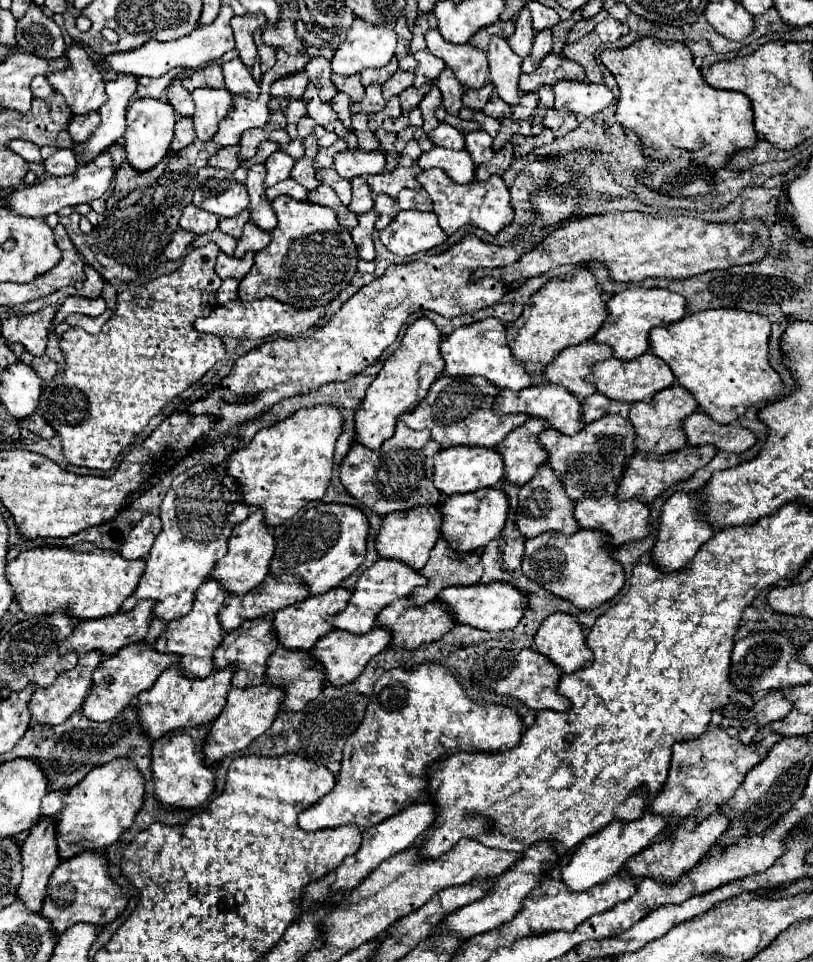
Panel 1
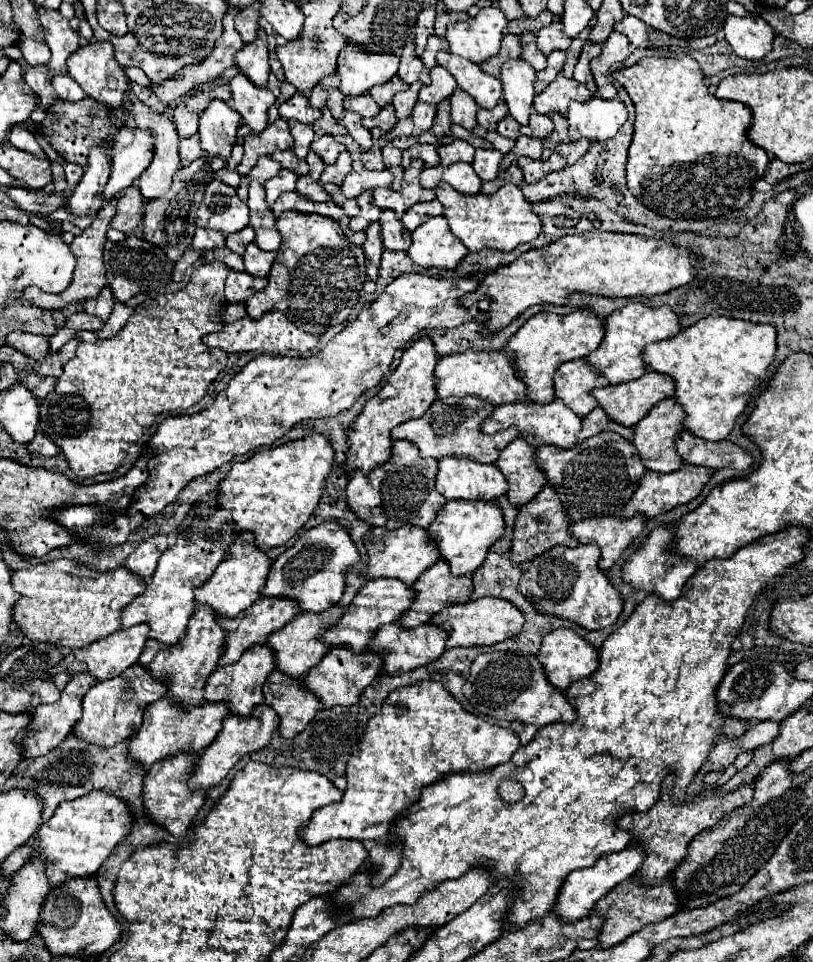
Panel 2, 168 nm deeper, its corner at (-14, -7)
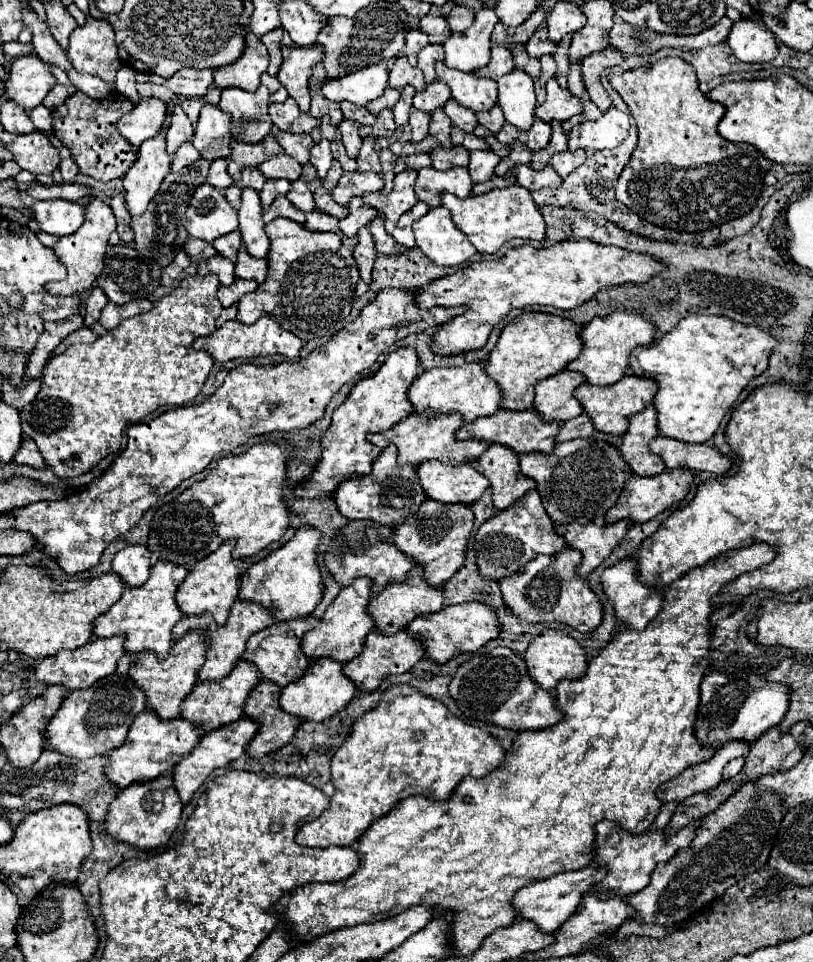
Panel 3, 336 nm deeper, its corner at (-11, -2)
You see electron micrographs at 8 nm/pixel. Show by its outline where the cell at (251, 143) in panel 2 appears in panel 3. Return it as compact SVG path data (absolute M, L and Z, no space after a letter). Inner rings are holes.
M231 141L231 161L229 161L229 175L239 181L239 173L243 167L257 167L261 165L261 161L265 161L269 155L273 153L279 153L281 147L279 143L273 145L275 151L267 149L265 141L259 141L259 143L243 143L243 141Z

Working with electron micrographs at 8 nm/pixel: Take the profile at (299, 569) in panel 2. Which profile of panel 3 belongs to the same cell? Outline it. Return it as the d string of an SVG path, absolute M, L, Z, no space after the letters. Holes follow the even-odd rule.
M299 527L291 541L287 541L277 551L269 553L265 559L253 563L249 571L241 577L239 599L255 601L267 607L275 619L287 621L297 617L307 617L315 611L323 599L323 575L317 565L317 547L321 543L321 531L313 527Z

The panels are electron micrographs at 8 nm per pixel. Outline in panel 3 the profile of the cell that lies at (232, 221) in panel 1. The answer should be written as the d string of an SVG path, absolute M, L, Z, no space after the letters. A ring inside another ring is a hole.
M233 231L233 233L227 233L223 237L217 237L213 241L213 247L223 253L223 257L231 257L231 261L235 261L237 257L237 251L241 247L241 233L239 231Z

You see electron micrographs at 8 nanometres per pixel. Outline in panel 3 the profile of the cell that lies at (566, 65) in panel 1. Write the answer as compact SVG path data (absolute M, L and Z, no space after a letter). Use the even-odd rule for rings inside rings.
M557 79L547 81L547 99L537 105L535 115L543 121L567 121L573 115L579 115L583 111L583 101L575 97L569 89L561 89Z

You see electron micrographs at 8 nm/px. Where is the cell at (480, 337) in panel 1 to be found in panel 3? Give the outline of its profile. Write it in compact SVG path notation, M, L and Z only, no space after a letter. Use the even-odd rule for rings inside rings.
M465 363L461 367L433 367L423 371L409 389L411 403L415 411L425 411L431 407L435 413L439 411L459 411L465 421L475 421L475 417L491 415L501 407L501 391L499 385L485 373L485 363Z

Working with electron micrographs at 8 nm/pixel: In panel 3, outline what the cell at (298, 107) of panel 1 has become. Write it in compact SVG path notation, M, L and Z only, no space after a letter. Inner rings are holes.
M279 131L275 135L279 145L287 155L297 159L301 165L309 161L309 149L313 145L313 139L309 133L289 133L289 131Z

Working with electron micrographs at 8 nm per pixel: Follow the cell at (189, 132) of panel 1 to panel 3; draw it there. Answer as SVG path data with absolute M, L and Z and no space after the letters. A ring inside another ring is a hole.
M187 141L187 143L183 143L183 145L179 147L179 151L173 155L171 171L179 171L179 169L183 169L183 167L191 165L191 163L193 163L193 161L197 161L197 159L199 159L197 149Z

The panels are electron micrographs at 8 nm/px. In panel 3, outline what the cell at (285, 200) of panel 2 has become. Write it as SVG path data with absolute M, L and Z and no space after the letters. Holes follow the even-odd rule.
M279 195L269 209L265 209L263 213L263 221L269 223L273 221L275 217L287 217L291 221L297 221L301 225L305 225L305 213L301 209L295 209L295 205L291 205L291 201L285 197L285 195Z

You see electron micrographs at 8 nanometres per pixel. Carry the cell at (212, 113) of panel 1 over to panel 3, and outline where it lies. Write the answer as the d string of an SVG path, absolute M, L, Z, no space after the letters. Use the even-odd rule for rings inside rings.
M203 105L201 117L197 121L195 135L191 139L193 147L203 159L213 161L231 155L231 115L215 105Z

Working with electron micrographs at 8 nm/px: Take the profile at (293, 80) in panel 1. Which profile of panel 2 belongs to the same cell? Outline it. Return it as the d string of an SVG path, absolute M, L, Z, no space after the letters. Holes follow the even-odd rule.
M294 94L290 100L282 102L280 108L278 108L278 114L280 118L284 120L298 120L302 124L312 124L320 118L320 110L312 108L310 102L302 96L302 94Z

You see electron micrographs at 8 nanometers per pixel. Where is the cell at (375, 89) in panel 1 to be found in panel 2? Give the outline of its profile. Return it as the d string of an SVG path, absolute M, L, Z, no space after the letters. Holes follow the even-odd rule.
M388 104L380 110L378 116L374 118L364 118L364 128L366 130L372 130L372 128L380 128L382 132L390 132L394 126L396 126L396 116L394 116L394 106Z

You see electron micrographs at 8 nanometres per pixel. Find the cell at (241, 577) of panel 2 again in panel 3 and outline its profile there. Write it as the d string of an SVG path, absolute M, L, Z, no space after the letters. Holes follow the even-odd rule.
M233 539L225 541L217 551L213 551L211 555L207 555L205 559L201 559L199 563L195 563L191 567L189 575L185 577L185 581L181 583L181 587L177 591L177 605L183 613L199 615L199 613L209 611L209 613L213 613L213 617L219 625L223 625L223 621L227 621L229 609L239 595L239 579L241 579L241 569L237 567L237 559L233 559L233 555L231 555L235 543L237 541L233 541Z

